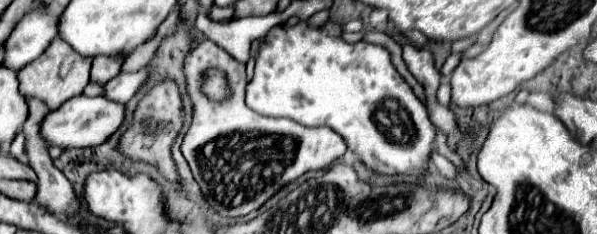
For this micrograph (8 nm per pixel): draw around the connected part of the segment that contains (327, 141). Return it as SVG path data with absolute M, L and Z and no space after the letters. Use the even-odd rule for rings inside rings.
M204 39L182 67L186 75L186 93L192 101L192 125L184 137L182 153L202 189L208 205L222 217L242 217L260 209L280 187L300 175L326 169L332 161L346 153L344 139L330 127L304 127L284 117L264 117L244 103L246 65L230 57L214 41ZM216 67L228 75L232 97L214 103L200 93L202 71Z

